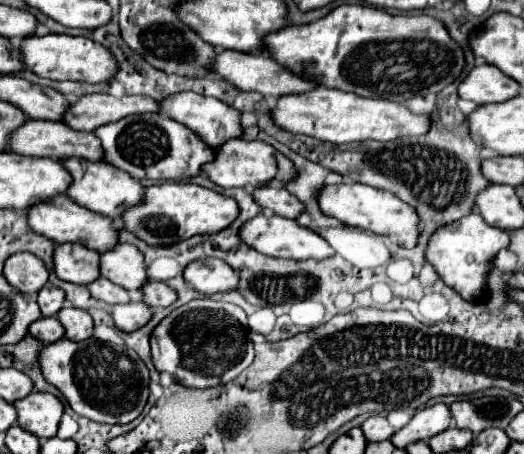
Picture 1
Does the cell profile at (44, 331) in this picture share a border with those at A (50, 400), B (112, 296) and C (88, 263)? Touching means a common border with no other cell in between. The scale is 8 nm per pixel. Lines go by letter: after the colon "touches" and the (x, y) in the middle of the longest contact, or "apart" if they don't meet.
A: apart
B: apart
C: apart

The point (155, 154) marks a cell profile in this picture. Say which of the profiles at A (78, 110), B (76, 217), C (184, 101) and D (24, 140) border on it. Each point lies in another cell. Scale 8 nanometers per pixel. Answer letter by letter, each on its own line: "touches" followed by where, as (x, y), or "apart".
A: touches (126, 117)
B: apart
C: touches (190, 129)
D: touches (101, 145)

